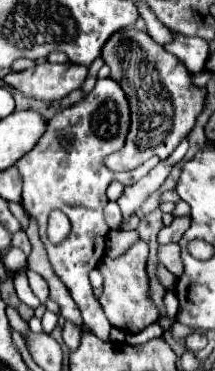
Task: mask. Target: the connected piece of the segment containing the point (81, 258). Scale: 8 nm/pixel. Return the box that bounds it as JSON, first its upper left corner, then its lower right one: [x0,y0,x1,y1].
[16,78,160,340]

